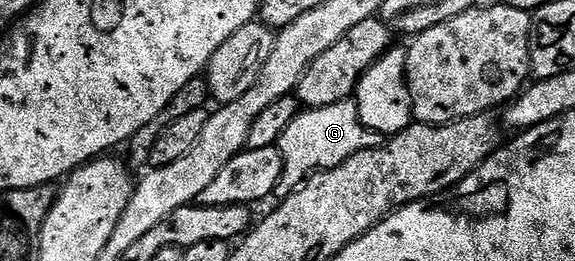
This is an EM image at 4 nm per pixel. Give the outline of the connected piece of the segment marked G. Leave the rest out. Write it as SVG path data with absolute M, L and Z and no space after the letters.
M352 99L301 110L294 117L294 121L286 125L286 133L282 133L278 144L284 158L284 172L276 187L275 198L282 200L290 197L297 187L301 187L317 171L334 169L342 165L342 161L354 157L354 153L377 146L377 143L376 132L365 127L358 113L358 105Z

